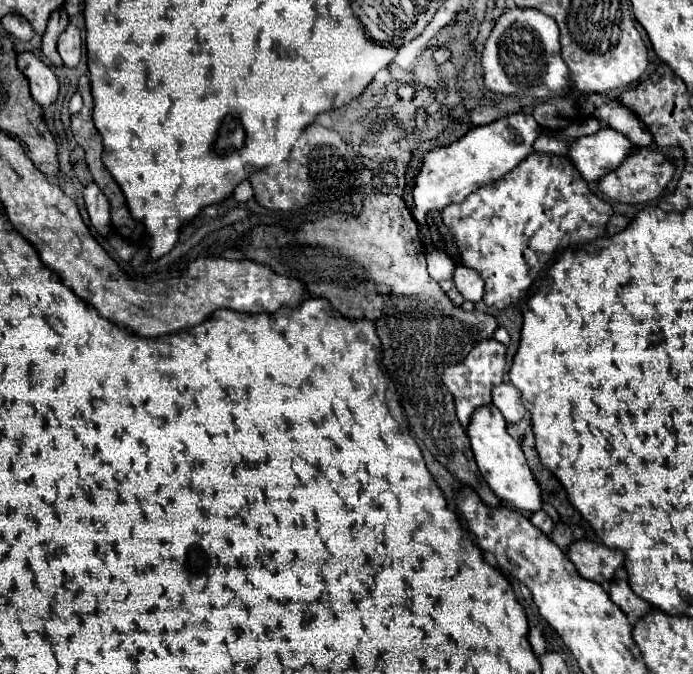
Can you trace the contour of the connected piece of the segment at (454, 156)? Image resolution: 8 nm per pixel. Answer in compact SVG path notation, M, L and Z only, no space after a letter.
M510 114L502 120L494 120L484 126L472 128L466 136L456 140L450 146L434 148L426 154L420 174L416 178L414 194L414 218L416 222L426 222L426 212L442 210L448 204L462 202L468 194L476 192L482 186L488 186L508 174L518 166L528 154L534 152L532 144L542 132L540 124L532 116Z

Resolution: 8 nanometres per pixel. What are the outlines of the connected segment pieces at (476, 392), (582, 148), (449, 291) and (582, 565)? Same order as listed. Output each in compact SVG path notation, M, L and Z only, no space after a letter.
M494 338L478 342L470 350L470 354L464 358L464 362L446 368L444 384L454 394L456 414L458 414L458 420L462 422L464 428L468 426L468 420L470 420L470 414L474 412L474 408L488 406L492 402L490 390L492 390L492 386L496 386L496 384L500 384L504 380L504 368L506 368L506 346L496 342Z
M604 126L596 134L582 136L570 144L570 158L588 182L598 182L602 176L618 168L634 152L634 142L622 132Z
M446 280L446 282L440 282L440 286L442 286L442 290L446 292L446 296L456 304L456 306L460 306L462 302L464 302L464 298L462 298L462 294L456 290L456 284L452 282L452 280Z
M576 540L576 544L570 544L566 556L576 564L584 578L598 584L610 582L614 578L614 570L624 564L624 554L620 550L612 550L590 540Z

